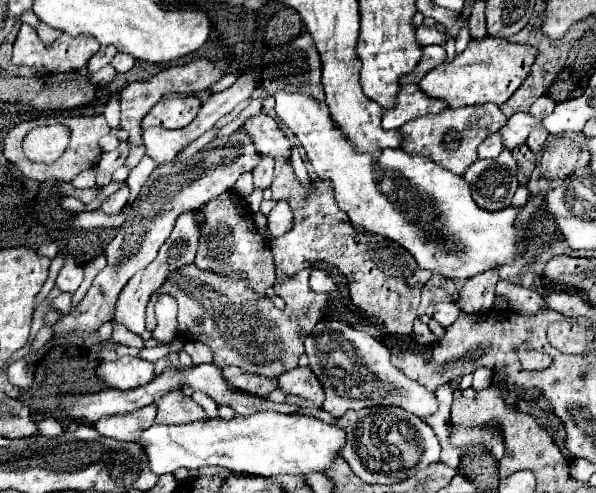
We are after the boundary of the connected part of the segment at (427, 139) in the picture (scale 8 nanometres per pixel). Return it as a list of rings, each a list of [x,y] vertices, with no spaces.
[[[484,103],[484,105],[472,105],[472,107],[460,107],[460,109],[446,109],[444,113],[436,115],[424,115],[420,119],[412,119],[400,127],[400,133],[404,137],[402,149],[412,155],[426,157],[444,169],[462,175],[468,165],[472,165],[476,157],[476,147],[496,133],[506,123],[504,113],[498,105]]]

